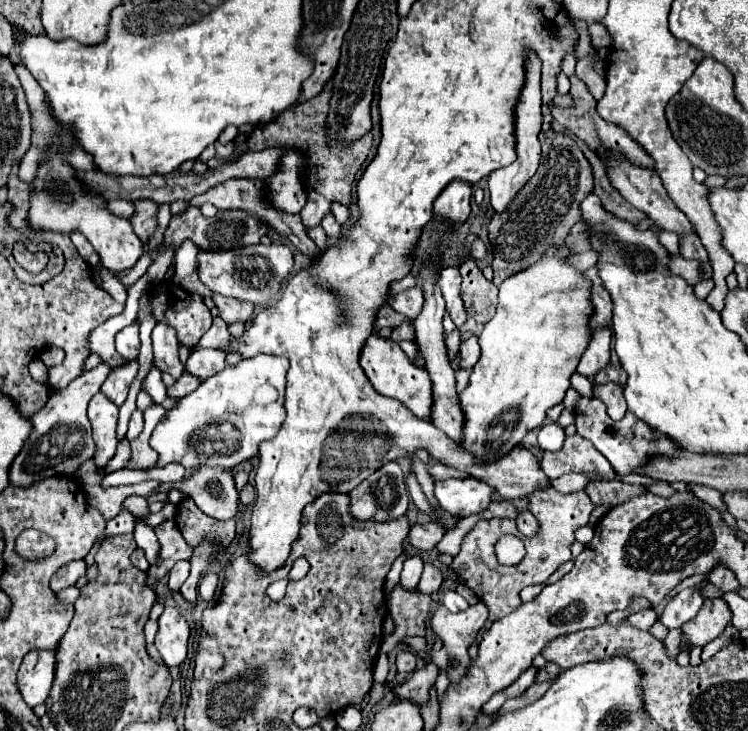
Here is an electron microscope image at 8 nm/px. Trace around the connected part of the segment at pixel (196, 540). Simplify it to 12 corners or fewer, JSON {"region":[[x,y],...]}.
{"region":[[190,499],[178,503],[174,523],[192,547],[208,539],[226,550],[234,519],[206,517]]}

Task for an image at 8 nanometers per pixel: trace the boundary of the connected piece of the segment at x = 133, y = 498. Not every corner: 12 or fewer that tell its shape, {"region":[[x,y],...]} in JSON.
{"region":[[138,495],[126,497],[122,507],[126,511],[148,515],[148,501]]}

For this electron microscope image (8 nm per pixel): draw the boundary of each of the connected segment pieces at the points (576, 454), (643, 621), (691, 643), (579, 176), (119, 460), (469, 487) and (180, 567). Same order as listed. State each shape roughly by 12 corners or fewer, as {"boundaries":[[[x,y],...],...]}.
{"boundaries":[[[566,437],[560,451],[544,453],[548,477],[598,473],[616,477],[590,441]],[[654,609],[632,613],[628,617],[634,627],[648,629],[656,623]],[[724,599],[704,601],[682,625],[686,651],[716,639],[732,611]],[[540,131],[536,175],[488,225],[494,271],[560,245],[594,189],[588,159]],[[118,443],[108,473],[122,469],[130,459],[130,443]],[[480,479],[434,483],[440,509],[466,517],[490,505],[494,489]],[[178,561],[170,569],[168,589],[178,591],[188,579],[190,563]]]}

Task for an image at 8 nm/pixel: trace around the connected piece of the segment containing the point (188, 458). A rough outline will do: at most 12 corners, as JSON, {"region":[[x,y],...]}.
{"region":[[256,355],[178,399],[156,467],[232,469],[286,417],[286,357]]}

